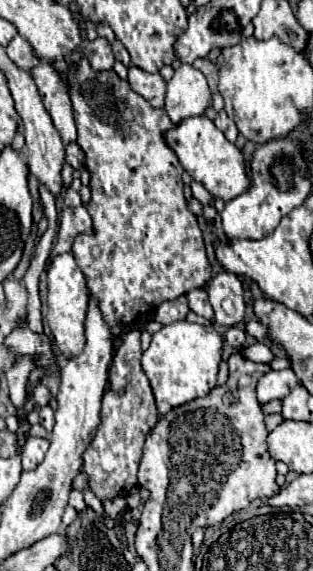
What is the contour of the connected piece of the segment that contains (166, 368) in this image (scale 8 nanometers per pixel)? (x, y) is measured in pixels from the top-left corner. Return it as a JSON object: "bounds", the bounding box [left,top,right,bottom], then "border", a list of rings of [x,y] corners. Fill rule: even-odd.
{"bounds":[142,321,224,417],"border":[[[174,321],[164,325],[152,337],[150,347],[142,355],[142,369],[150,379],[160,417],[164,417],[174,407],[208,395],[208,391],[216,387],[218,365],[222,361],[222,345],[224,339],[214,329],[214,325],[198,325],[188,321]]]}

